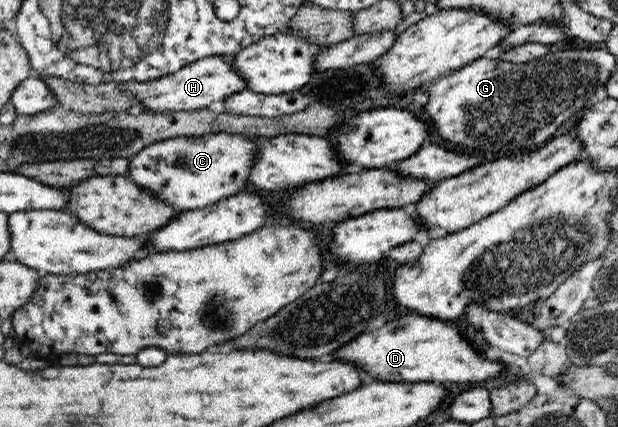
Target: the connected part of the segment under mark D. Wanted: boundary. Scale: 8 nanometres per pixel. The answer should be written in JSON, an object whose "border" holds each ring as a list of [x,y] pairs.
{"border":[[[417,314],[405,315],[386,323],[384,327],[380,327],[380,331],[360,335],[358,339],[346,343],[334,353],[334,359],[356,363],[356,367],[360,367],[370,379],[390,383],[484,383],[506,369],[502,363],[484,361],[470,342],[462,337],[464,334],[460,322],[445,322]]]}

